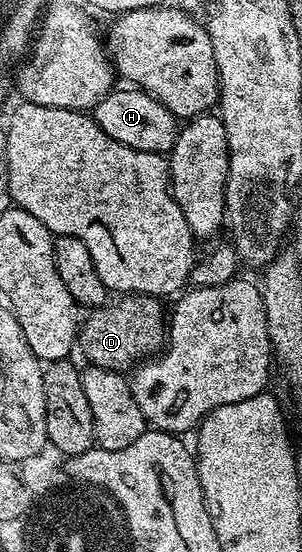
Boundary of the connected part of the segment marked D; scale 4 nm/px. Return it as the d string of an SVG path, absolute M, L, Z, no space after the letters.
M129 294L91 310L79 330L78 347L86 361L105 369L126 371L155 356L166 341L163 302L146 294Z

